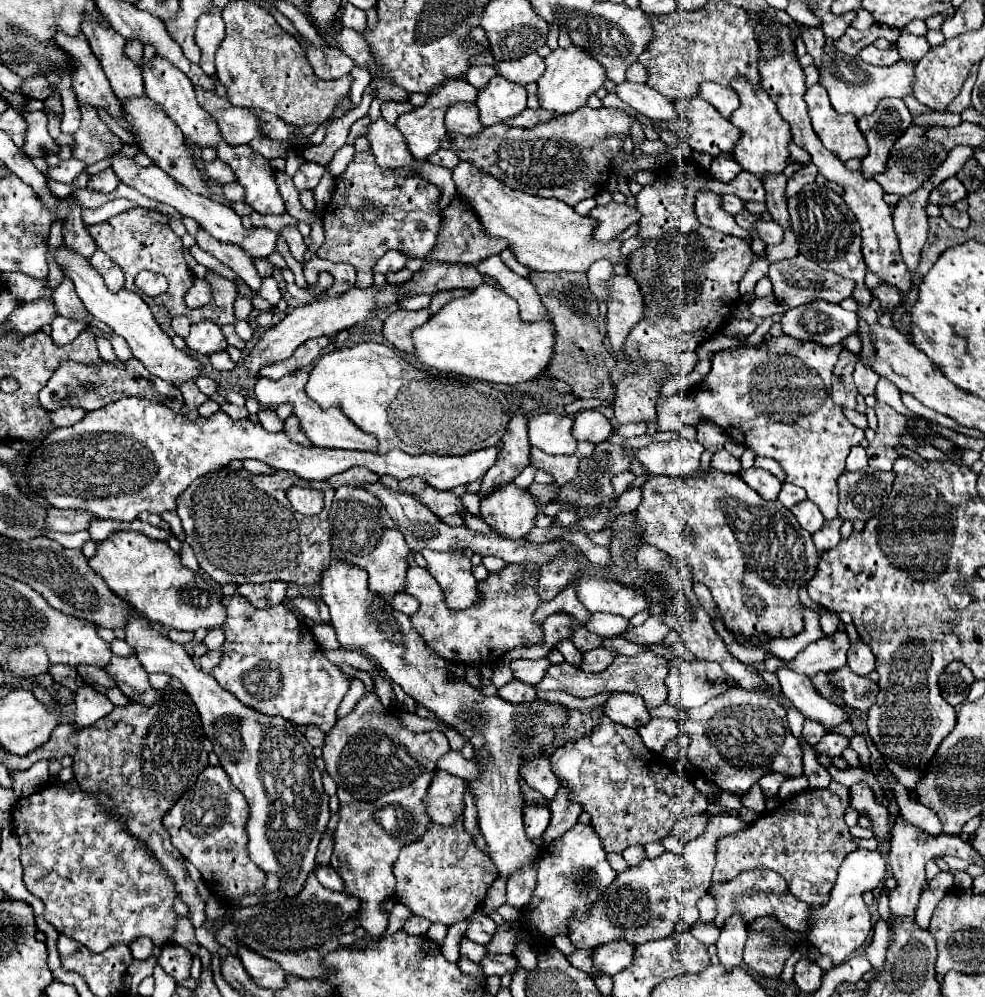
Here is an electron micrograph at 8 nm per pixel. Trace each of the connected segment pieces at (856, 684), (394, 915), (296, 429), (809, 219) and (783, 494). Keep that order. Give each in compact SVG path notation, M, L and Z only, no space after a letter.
M848 665L842 669L828 673L830 683L842 691L842 705L856 709L856 711L868 711L878 695L878 685L870 677L860 677L854 671L850 671Z
M395 904L392 911L389 915L389 923L386 931L382 933L380 937L376 939L376 941L380 941L380 939L383 939L384 937L387 937L388 935L392 935L396 933L396 931L399 931L403 928L405 922L413 915L413 913L402 904Z
M294 415L286 419L284 431L286 431L286 435L288 435L292 441L296 441L296 443L300 443L300 445L304 445L304 447L310 447L310 445L312 445L310 439L304 435L304 431L300 431L300 421L296 421Z
M810 183L802 187L800 193L792 195L788 199L788 211L790 211L790 225L798 239L800 253L808 255L814 263L820 267L834 271L846 279L856 281L856 289L852 297L858 301L858 305L868 307L868 301L872 299L870 291L864 287L864 275L866 275L866 263L860 249L860 225L856 223L856 217L852 211L848 211L848 205L842 201L838 193L824 185Z
M784 483L782 485L782 491L778 493L778 501L786 507L786 509L792 509L796 503L804 501L806 499L806 491L792 485L792 483Z

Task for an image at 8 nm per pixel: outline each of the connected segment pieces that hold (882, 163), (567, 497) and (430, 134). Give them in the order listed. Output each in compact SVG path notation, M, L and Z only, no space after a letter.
M892 99L896 105L878 105L872 115L864 115L858 119L858 127L864 133L870 153L862 159L862 173L872 177L886 169L888 151L892 143L912 125L912 115L902 99Z
M604 441L600 445L596 445L592 457L588 459L582 459L582 465L580 465L580 477L577 477L572 483L568 483L560 488L560 497L558 501L572 501L576 503L576 507L584 507L584 505L590 505L590 507L598 507L594 509L592 513L598 513L598 511L606 511L606 509L612 509L616 505L616 499L612 497L614 489L610 485L610 479L620 473L620 471L626 471L630 469L632 465L632 459L628 455L628 451L620 445L614 445L610 441Z
M450 79L448 83L444 83L444 87L436 87L436 91L430 91L428 99L426 99L426 103L422 107L416 107L410 113L404 113L404 115L398 117L396 127L406 137L408 149L410 149L414 159L424 161L428 155L432 155L434 151L440 149L440 143L442 143L444 135L446 135L446 127L444 127L446 107L450 107L452 103L458 103L459 101L475 102L477 93L477 89L464 81L464 79Z

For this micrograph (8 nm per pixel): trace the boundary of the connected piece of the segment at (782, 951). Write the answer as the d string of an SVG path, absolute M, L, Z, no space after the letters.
M748 931L744 963L750 971L770 979L780 977L784 963L792 953L794 949L788 951L788 947L768 947L768 939L764 939L764 935L752 935L752 931Z

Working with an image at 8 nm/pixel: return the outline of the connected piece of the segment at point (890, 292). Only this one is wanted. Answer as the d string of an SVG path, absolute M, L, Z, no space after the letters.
M878 285L874 291L872 291L874 297L880 299L882 307L884 309L892 309L900 303L900 293L896 291L896 287L888 287L888 285Z

